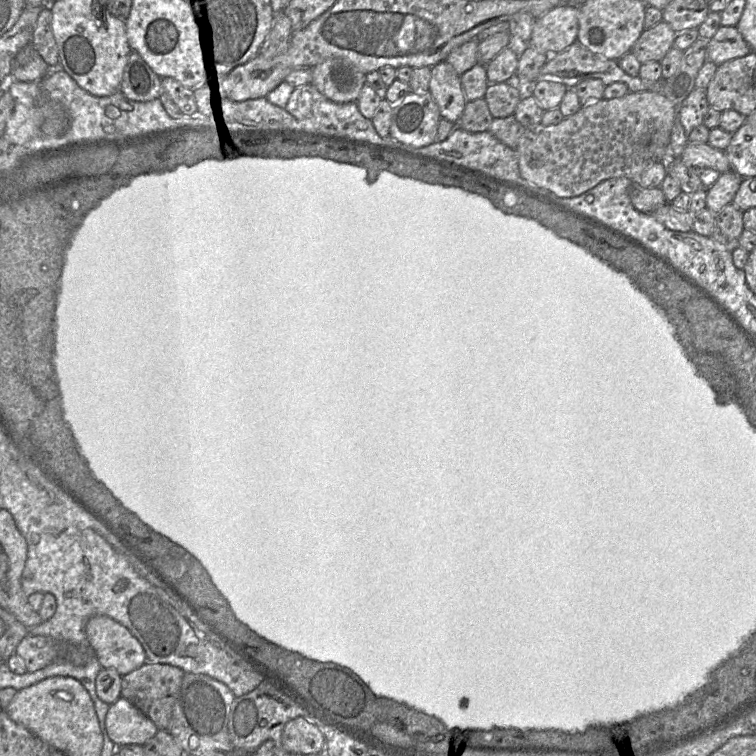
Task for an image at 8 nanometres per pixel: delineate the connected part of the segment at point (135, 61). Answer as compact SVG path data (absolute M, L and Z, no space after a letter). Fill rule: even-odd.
M131 50L119 90L126 98L146 102L159 98L162 93L158 76L136 51Z

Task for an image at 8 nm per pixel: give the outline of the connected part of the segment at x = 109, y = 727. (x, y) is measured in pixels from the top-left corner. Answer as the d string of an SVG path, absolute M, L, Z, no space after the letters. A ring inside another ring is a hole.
M123 697L109 706L105 729L118 747L130 744L144 746L159 731L149 717Z

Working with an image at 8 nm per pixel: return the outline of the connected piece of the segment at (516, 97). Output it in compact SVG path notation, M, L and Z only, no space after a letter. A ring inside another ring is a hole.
M513 82L489 83L484 99L494 118L504 118L514 114L525 93L526 87Z

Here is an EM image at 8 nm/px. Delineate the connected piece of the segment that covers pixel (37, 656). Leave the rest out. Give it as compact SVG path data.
M28 633L17 646L15 654L24 662L28 672L35 672L54 662L85 665L93 656L93 649L91 645L73 645L50 636Z

